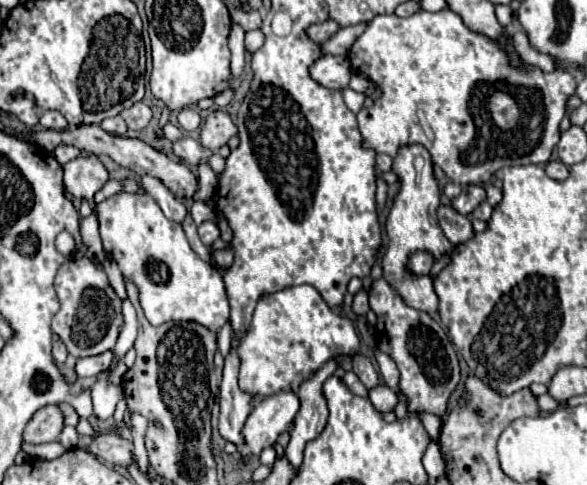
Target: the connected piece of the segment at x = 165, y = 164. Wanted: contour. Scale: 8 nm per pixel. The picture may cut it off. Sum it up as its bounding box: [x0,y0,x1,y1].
[27,125,197,199]

